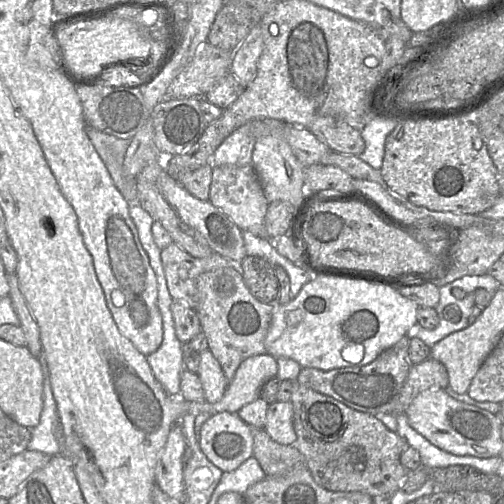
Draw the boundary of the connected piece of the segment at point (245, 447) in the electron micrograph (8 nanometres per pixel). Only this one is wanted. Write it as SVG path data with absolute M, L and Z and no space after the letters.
M231 412L211 415L201 426L198 441L202 453L224 473L236 470L253 456L253 429L237 414Z

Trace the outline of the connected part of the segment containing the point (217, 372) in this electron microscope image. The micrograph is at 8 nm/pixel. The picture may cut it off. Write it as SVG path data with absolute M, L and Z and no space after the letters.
M209 349L200 352L198 376L201 380L205 400L218 402L224 395L228 381L222 367Z

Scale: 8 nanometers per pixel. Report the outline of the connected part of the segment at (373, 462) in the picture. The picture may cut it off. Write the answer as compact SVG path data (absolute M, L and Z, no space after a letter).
M293 381L294 388L292 391L291 402L293 404L293 428L296 433L296 447L304 458L308 469L310 470L315 482L325 489L330 491L343 491L343 492L363 492L371 496L384 496L391 497L401 486L409 474L407 470L400 463L400 456L408 443L400 437L397 432L389 430L376 416L355 410L344 403L334 399L331 396L314 391L306 386L301 385L297 381Z

